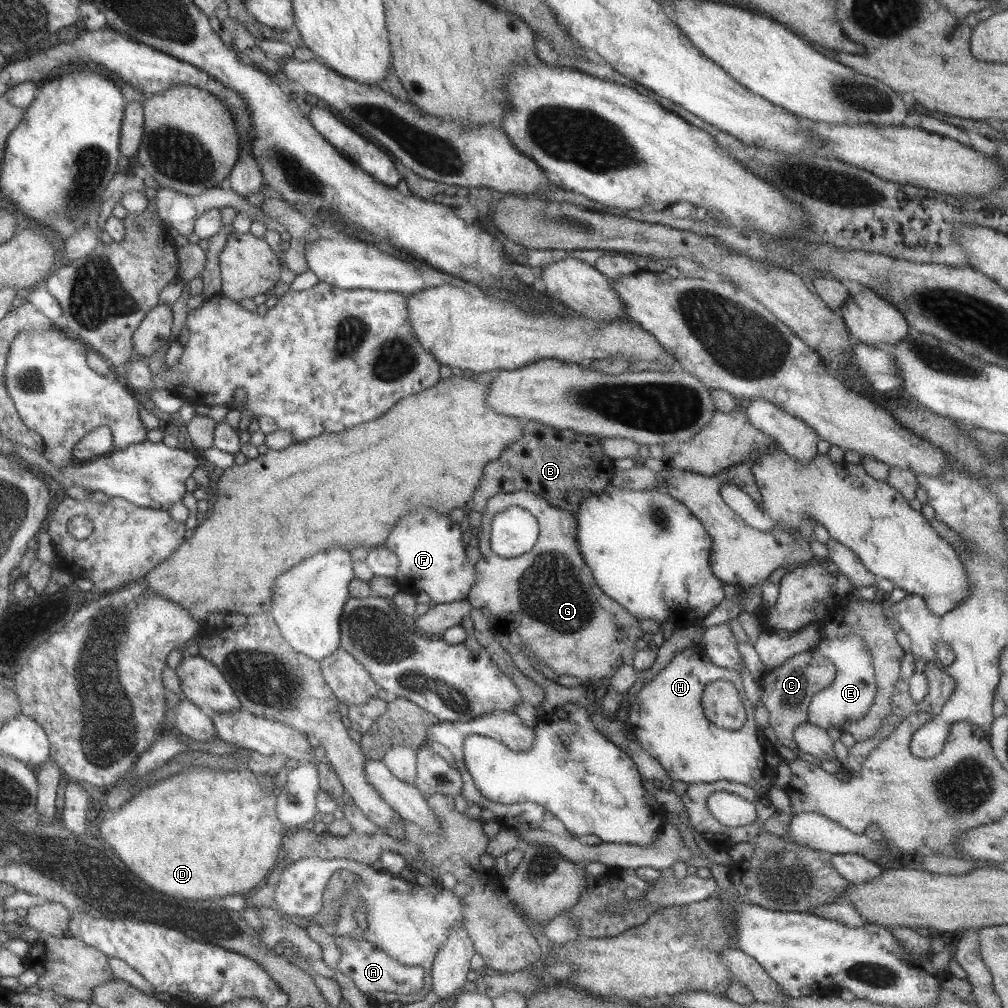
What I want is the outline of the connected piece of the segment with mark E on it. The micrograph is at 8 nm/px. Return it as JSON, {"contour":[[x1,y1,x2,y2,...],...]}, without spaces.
{"contour":[[845,634,839,638,822,638,813,648,827,658,836,669,834,679,823,689,815,692,807,706,807,723,827,730,835,727,841,730,845,721,857,720,867,715,869,705,873,703,877,690,874,671,871,665,871,654,861,636]]}

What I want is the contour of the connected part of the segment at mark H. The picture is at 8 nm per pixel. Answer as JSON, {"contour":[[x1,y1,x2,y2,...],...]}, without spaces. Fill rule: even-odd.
{"contour":[[697,645,686,647,667,662,665,668,639,689,631,707,627,724,629,730,635,734,639,744,665,769,667,777,673,780,680,780,685,784,691,783,710,783,716,780,728,780,734,783,741,783,755,789,755,792,765,796,769,786,772,784,774,768,779,765,779,757,775,751,775,744,771,743,762,732,762,728,755,725,753,710,755,704,745,697,742,687,742,679,737,672,730,669,722,669,711,663,704,656,701,648],[714,680,727,680,732,682,739,693,743,703,746,720,741,728,727,730,716,727,703,715,702,705,700,704,701,693,704,686]]}

